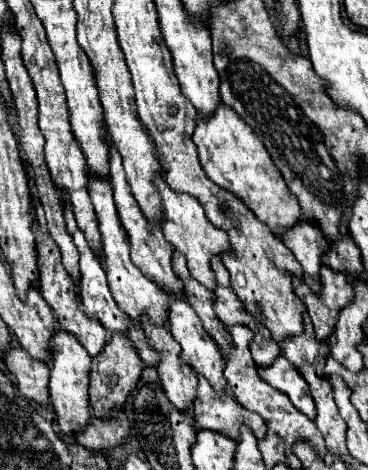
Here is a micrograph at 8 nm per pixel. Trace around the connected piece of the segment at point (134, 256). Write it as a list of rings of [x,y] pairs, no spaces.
[[[111,148],[111,184],[113,184],[113,192],[115,192],[115,206],[121,218],[123,228],[127,230],[129,236],[129,246],[131,246],[131,260],[137,264],[139,270],[143,270],[143,274],[147,278],[151,278],[157,286],[161,286],[165,292],[175,292],[175,296],[183,296],[183,284],[181,280],[177,280],[177,276],[173,274],[171,268],[171,256],[173,256],[173,248],[171,244],[165,240],[163,232],[159,228],[155,228],[153,224],[149,224],[149,220],[143,216],[137,200],[131,194],[131,188],[125,180],[125,172],[121,166],[121,156],[115,148]]]

